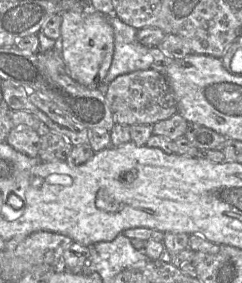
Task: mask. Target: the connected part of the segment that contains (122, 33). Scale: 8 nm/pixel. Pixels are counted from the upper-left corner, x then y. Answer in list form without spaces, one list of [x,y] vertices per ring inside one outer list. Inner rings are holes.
[[[117,16],[108,18],[114,31],[114,53],[109,71],[98,86],[106,94],[109,84],[118,76],[151,68],[153,58],[150,48],[137,40],[137,29],[121,21]]]

